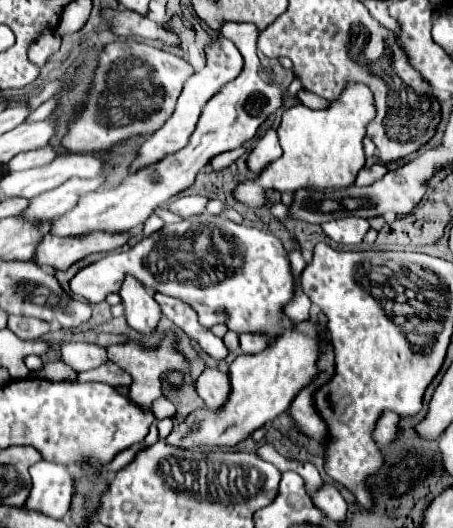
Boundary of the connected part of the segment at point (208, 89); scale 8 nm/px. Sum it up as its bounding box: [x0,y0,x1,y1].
[130,33,244,171]

